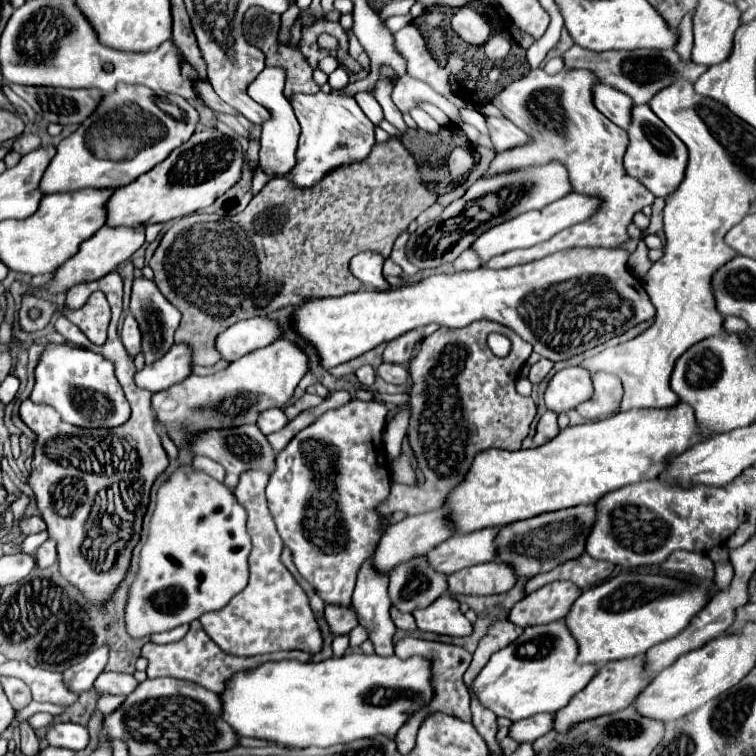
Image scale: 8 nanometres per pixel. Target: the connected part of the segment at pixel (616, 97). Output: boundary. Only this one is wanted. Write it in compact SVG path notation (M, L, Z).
M596 85L594 105L612 123L616 123L622 129L628 129L630 117L632 117L632 107L634 107L634 101L628 95L620 93L618 89L612 89L608 85Z

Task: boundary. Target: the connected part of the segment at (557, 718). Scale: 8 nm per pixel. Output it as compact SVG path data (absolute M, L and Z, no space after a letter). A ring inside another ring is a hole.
M644 655L628 659L628 661L612 661L608 665L598 665L598 671L590 679L590 683L582 691L578 691L564 709L560 709L554 715L554 731L566 733L580 721L596 719L600 715L616 713L624 707L630 707L636 701L636 695L640 693L640 689L644 689L644 685L648 685L648 681L650 681L650 677L644 677Z

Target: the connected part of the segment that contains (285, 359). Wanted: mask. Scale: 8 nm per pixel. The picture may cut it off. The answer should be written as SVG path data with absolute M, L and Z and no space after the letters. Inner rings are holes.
M274 341L268 347L256 349L226 369L214 375L190 375L182 383L152 395L152 409L158 423L168 431L168 437L178 449L192 447L196 435L210 429L240 427L244 423L256 423L258 415L272 407L284 407L298 381L308 371L308 357L302 349L288 341Z

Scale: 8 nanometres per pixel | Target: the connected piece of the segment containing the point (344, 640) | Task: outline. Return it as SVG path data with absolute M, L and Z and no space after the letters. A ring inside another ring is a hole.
M348 635L336 636L332 642L333 656L341 657L349 647Z

